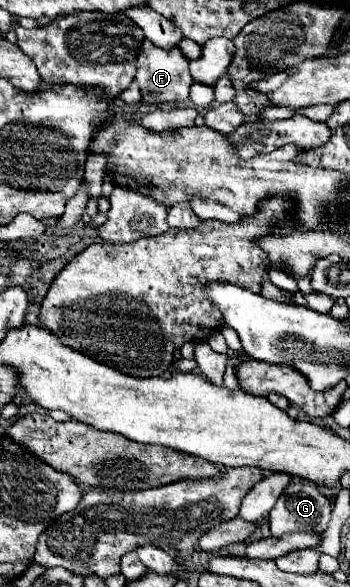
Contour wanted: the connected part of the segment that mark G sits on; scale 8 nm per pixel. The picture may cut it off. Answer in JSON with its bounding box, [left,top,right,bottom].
[269,483,331,537]

